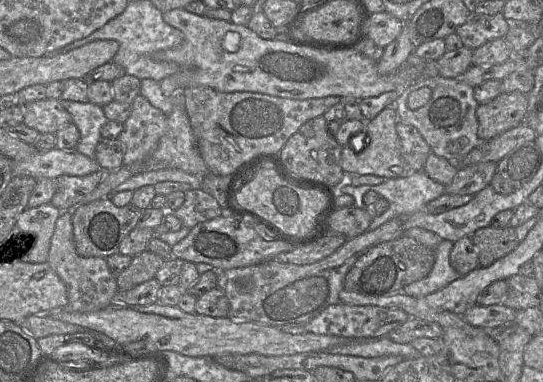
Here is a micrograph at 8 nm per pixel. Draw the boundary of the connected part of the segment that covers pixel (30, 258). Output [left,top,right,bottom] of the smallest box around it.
[16,204,61,264]

